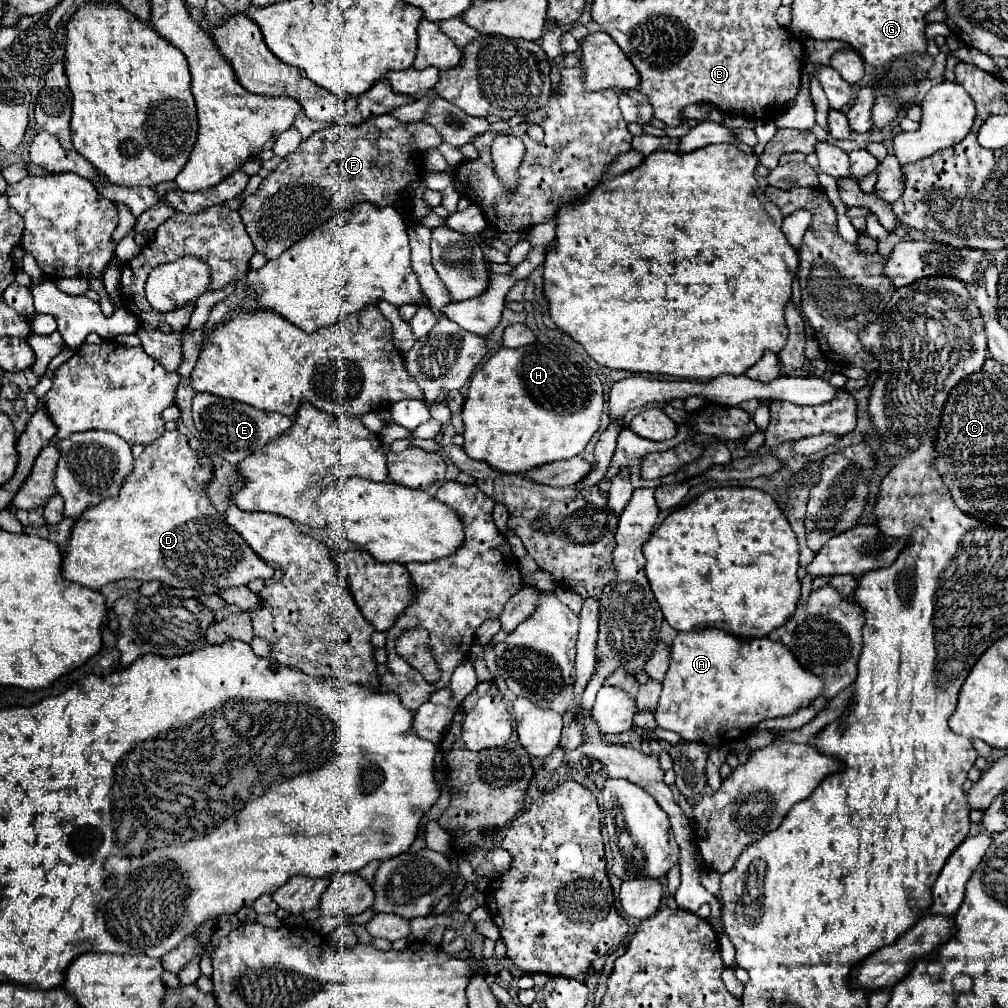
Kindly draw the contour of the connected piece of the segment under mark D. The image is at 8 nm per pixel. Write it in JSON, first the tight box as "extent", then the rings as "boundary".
{"extent":[62,431,274,595],"boundary":[[[164,431],[164,435],[156,439],[156,443],[146,445],[142,457],[134,461],[134,471],[120,489],[120,495],[86,509],[74,523],[70,547],[62,563],[64,577],[90,589],[100,589],[120,579],[138,579],[160,581],[174,589],[192,589],[204,595],[218,595],[230,587],[244,587],[254,579],[272,579],[274,569],[244,543],[240,533],[228,527],[210,503],[206,485],[210,485],[212,479],[214,469],[210,465],[200,465],[200,455],[190,449],[188,439],[180,431]]]}

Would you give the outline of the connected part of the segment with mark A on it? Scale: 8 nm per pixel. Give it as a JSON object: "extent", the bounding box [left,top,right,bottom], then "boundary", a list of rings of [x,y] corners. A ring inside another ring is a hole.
{"extent":[656,629,820,747],"boundary":[[[700,629],[690,633],[678,633],[672,643],[672,663],[662,681],[662,695],[656,707],[656,723],[662,729],[678,733],[686,741],[702,743],[708,747],[720,747],[744,737],[758,723],[774,717],[786,717],[802,707],[808,707],[820,697],[820,677],[810,675],[798,665],[796,657],[786,651],[782,643],[762,639],[740,639],[720,629]]]}

